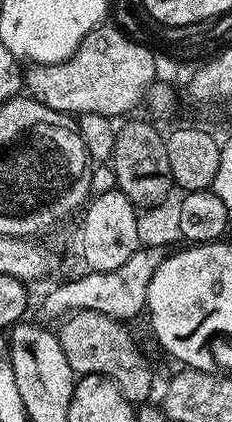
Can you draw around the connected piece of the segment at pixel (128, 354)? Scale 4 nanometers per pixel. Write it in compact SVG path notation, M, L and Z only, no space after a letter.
M89 310L75 311L59 323L58 337L62 352L66 352L66 361L77 376L100 374L109 378L133 404L144 404L152 394L152 366L136 351L134 343L124 331L123 321L106 316L102 312Z

